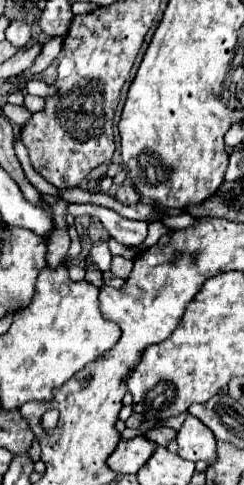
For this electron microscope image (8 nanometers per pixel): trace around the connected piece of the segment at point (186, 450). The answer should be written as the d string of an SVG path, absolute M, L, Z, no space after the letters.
M186 416L182 428L176 434L176 444L178 444L178 456L184 460L214 460L216 458L216 438L198 422L194 416Z

